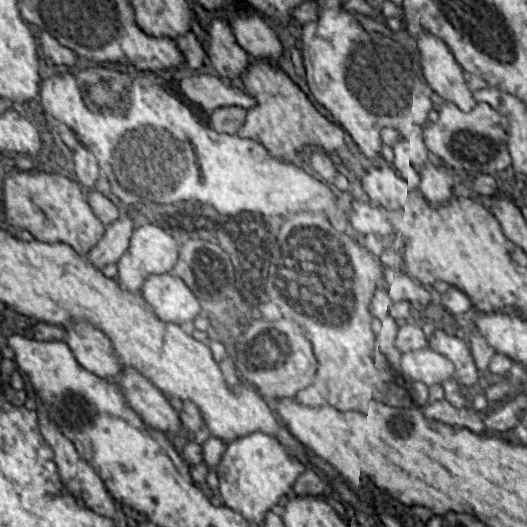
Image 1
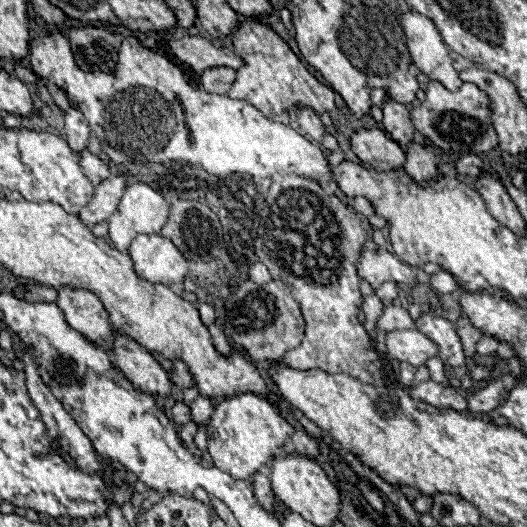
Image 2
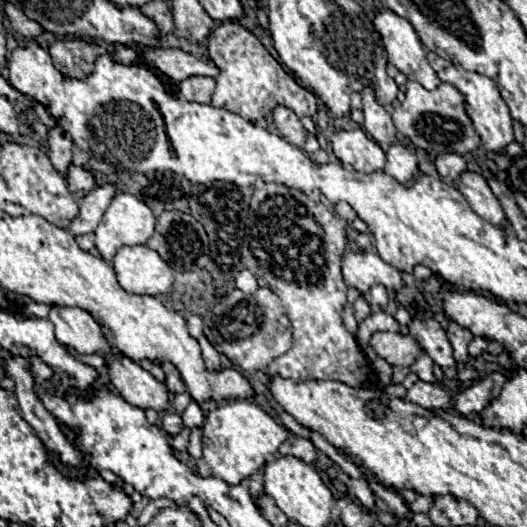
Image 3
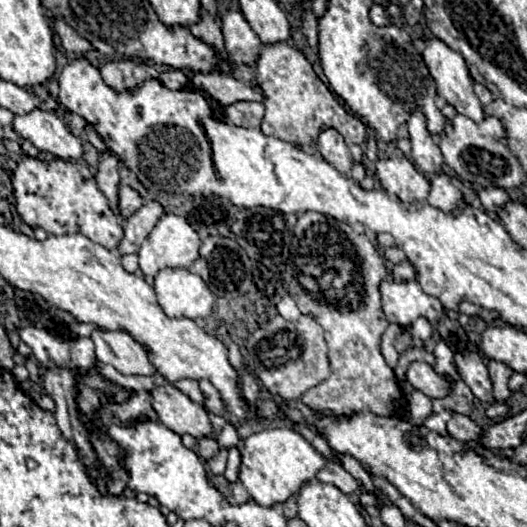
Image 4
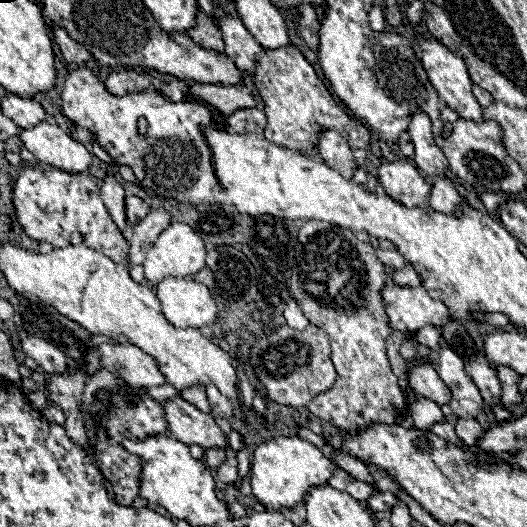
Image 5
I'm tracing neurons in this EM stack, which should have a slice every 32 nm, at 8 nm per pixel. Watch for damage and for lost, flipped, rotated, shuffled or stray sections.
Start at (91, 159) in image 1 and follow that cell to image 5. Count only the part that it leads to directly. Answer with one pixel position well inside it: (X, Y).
(113, 192)

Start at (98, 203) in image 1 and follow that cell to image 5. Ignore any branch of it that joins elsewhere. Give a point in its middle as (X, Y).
(137, 208)

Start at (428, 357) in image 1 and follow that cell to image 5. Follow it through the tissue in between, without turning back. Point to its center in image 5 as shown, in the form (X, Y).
(424, 380)

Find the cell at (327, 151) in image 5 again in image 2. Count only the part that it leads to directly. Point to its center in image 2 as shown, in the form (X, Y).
(308, 120)

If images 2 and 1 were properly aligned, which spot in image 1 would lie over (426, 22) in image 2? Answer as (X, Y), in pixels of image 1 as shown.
(438, 42)

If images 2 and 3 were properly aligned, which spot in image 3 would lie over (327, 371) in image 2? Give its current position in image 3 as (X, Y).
(317, 376)

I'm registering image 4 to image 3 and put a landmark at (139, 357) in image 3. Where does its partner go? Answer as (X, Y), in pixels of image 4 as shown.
(179, 380)

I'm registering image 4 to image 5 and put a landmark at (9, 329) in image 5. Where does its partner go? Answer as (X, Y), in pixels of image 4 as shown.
(2, 317)

